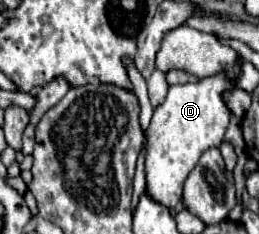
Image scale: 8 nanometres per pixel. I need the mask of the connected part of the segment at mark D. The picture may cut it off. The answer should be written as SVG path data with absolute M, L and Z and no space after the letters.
M220 71L212 77L204 77L196 83L186 83L186 85L174 85L168 89L166 101L162 103L162 107L154 109L152 115L152 123L148 129L148 155L146 155L146 191L148 195L152 195L154 201L166 205L168 209L174 209L180 199L182 199L182 185L188 177L188 173L194 169L194 165L198 163L200 155L210 149L210 147L218 147L224 139L224 133L228 129L232 111L228 109L226 101L224 101L224 93L236 89L238 77L230 77L226 71Z

